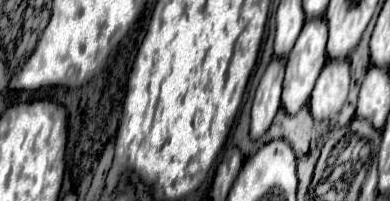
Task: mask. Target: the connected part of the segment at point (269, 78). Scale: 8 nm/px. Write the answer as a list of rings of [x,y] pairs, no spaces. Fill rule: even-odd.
[[[275,57],[267,65],[259,81],[251,107],[251,139],[259,139],[269,129],[275,113],[281,109],[283,71],[285,71],[285,61],[281,57]]]

